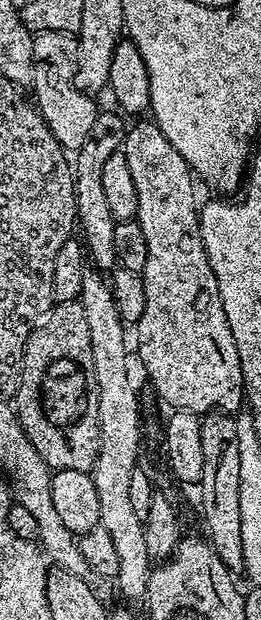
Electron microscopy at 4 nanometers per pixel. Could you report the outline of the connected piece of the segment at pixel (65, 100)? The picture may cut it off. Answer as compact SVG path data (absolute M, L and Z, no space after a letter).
M46 31L45 33L35 34L32 38L34 43L34 86L36 85L36 97L34 93L34 104L44 117L45 123L50 127L50 131L58 139L60 146L65 151L79 151L89 144L93 136L96 125L96 105L91 96L76 87L73 81L74 69L66 58L63 49L75 50L78 45L77 38L70 33L59 33L58 31Z

